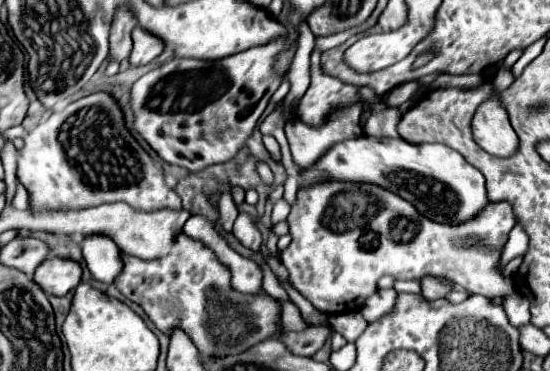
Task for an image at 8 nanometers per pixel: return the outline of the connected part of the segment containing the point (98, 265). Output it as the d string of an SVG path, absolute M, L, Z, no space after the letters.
M90 234L80 238L82 254L92 276L100 282L112 284L122 272L122 260L118 246L104 234Z

